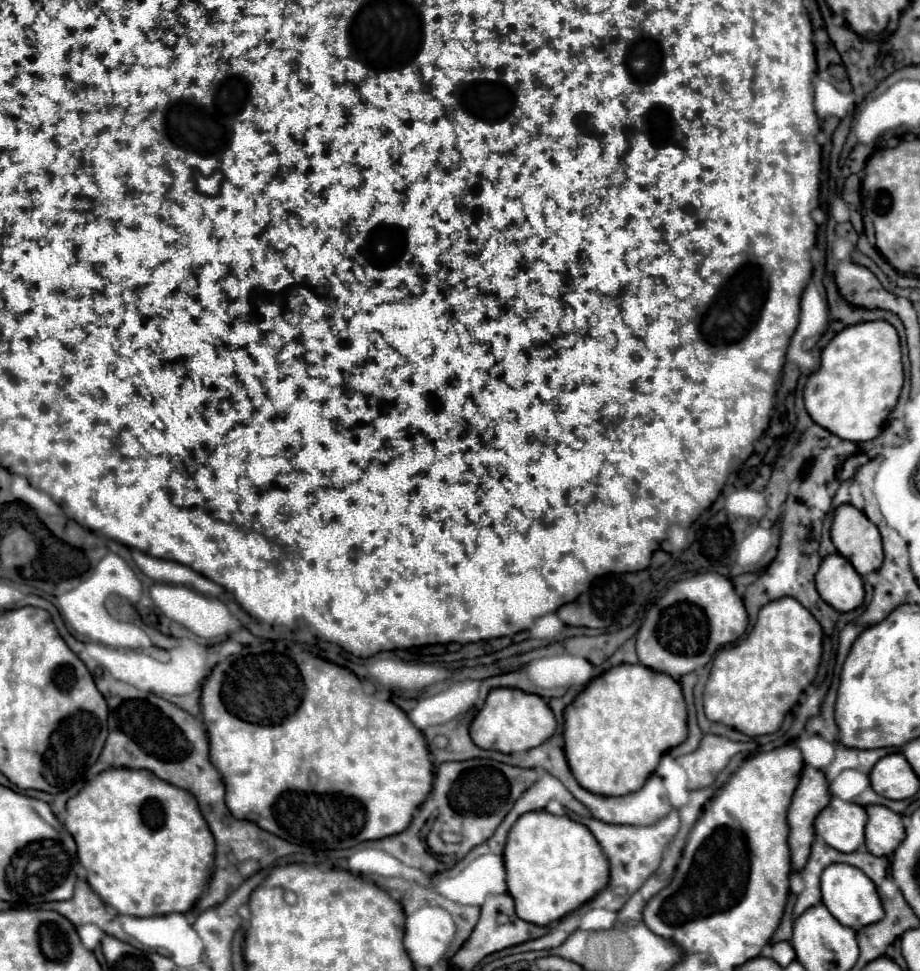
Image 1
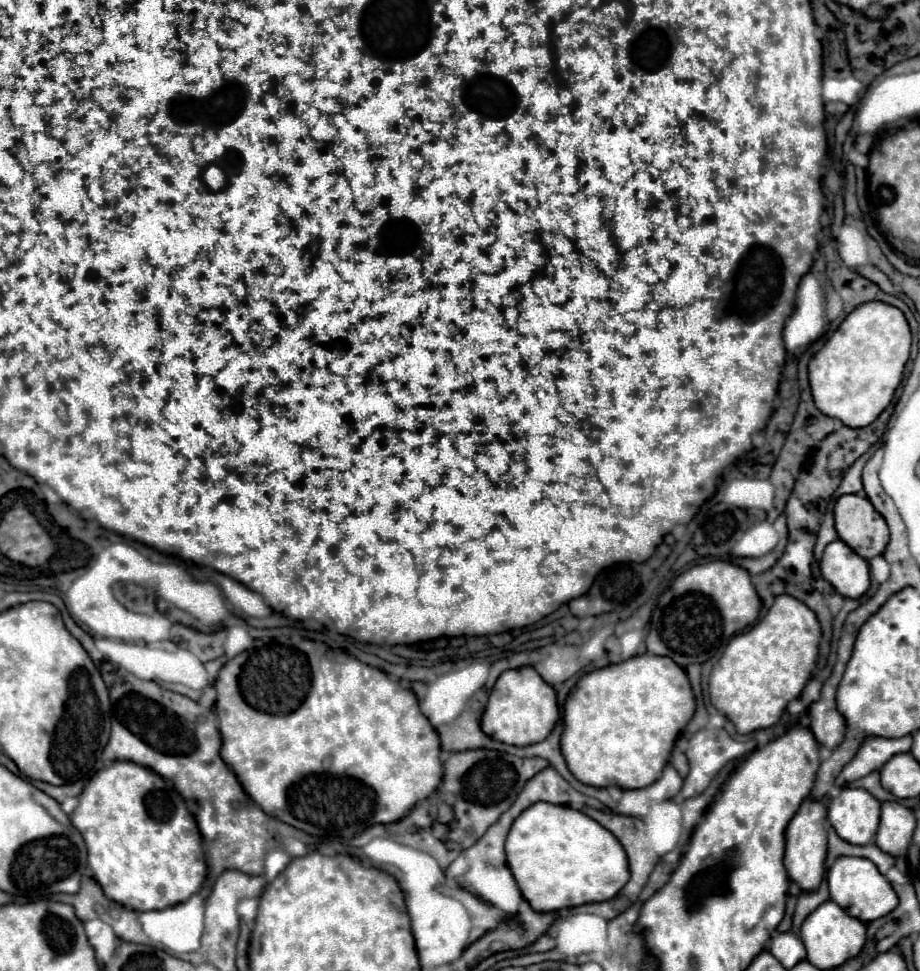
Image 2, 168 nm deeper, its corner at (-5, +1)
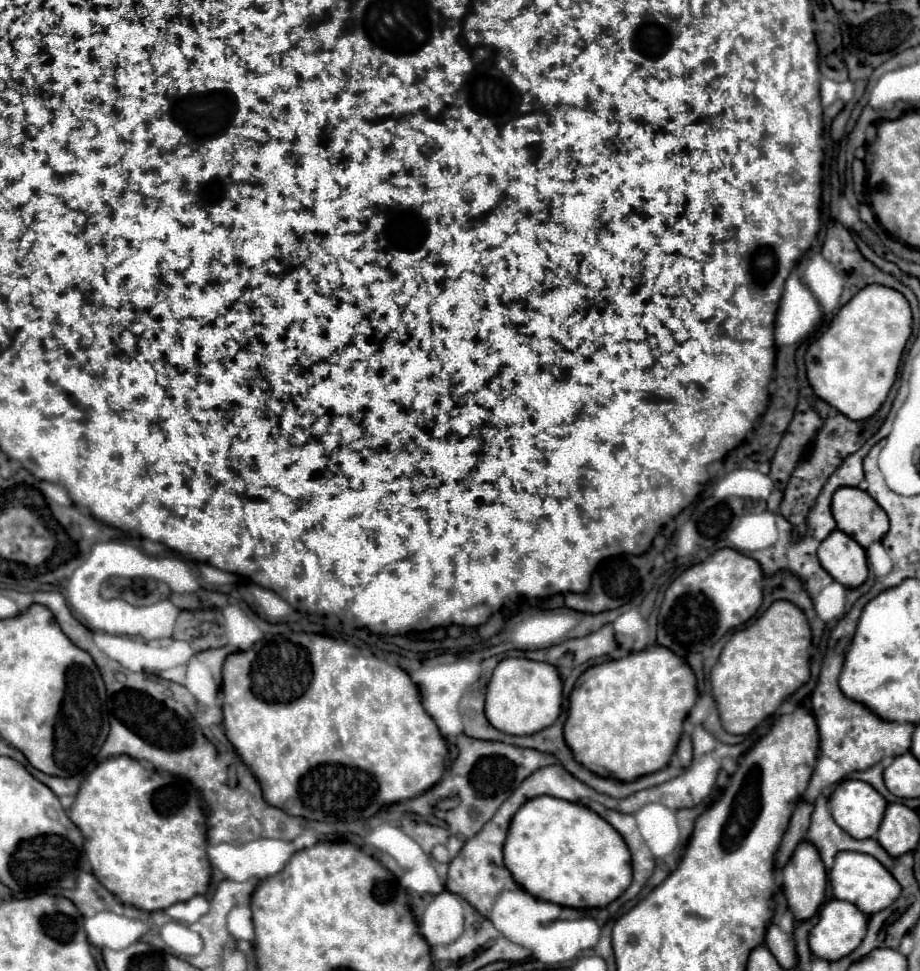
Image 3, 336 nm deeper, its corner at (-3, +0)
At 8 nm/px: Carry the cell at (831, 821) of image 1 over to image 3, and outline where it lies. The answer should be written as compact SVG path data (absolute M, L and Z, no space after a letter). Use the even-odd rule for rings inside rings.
M841 781L831 799L829 811L835 823L853 839L875 837L887 801L865 781Z

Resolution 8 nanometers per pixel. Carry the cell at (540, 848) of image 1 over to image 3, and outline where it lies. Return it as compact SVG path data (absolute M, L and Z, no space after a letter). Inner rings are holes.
M535 797L515 813L503 853L517 885L541 901L565 907L607 907L631 881L629 849L617 831L591 809L557 797Z

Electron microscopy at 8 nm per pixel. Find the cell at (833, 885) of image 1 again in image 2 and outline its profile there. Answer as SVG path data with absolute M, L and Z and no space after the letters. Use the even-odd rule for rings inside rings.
M841 856L833 864L833 868L827 872L827 882L829 882L831 900L837 902L841 908L845 908L851 916L859 918L861 922L871 922L871 920L877 920L885 914L889 914L899 902L899 898L897 898L893 886L889 884L889 880L867 858Z

